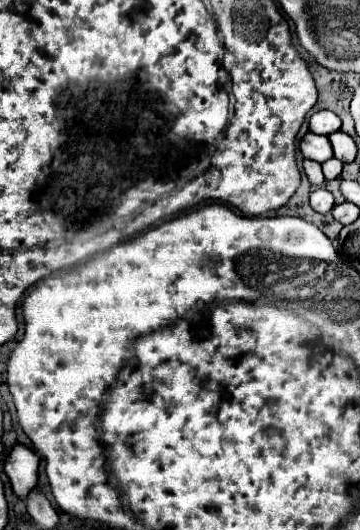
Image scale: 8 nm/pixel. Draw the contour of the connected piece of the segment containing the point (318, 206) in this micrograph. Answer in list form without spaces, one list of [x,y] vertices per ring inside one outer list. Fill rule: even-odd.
[[[319,187],[319,189],[315,189],[311,193],[311,207],[317,213],[327,213],[327,211],[333,209],[333,205],[335,205],[335,199],[333,199],[333,195],[327,189],[321,189]]]

